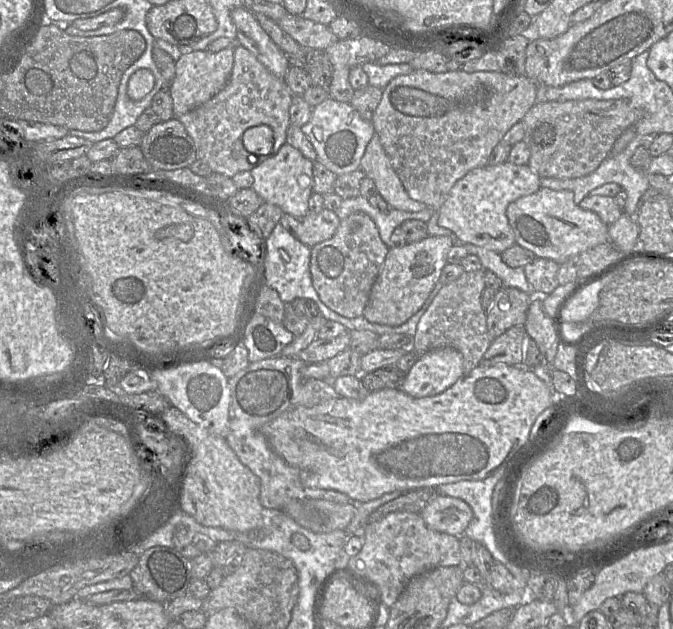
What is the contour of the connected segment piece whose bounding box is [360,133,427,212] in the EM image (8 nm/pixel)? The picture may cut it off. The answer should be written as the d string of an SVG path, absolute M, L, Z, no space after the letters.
M376 133L366 147L360 169L374 181L377 192L390 207L407 212L419 212L427 208L424 203L409 197Z

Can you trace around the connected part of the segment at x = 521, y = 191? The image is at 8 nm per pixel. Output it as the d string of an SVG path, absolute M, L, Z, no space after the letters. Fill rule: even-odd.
M506 161L498 165L486 165L468 172L459 179L439 208L439 226L449 229L456 239L502 253L516 244L513 229L506 214L508 205L540 189L540 177L529 165L516 165Z

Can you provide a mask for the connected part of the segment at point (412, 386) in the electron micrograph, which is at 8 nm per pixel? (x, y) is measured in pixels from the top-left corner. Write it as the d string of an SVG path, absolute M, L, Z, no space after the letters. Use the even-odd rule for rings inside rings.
M451 347L421 354L400 387L413 398L435 396L451 387L463 374L463 356Z

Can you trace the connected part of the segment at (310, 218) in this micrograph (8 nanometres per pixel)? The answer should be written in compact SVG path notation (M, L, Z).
M324 208L319 213L307 213L301 219L298 240L312 248L334 236L340 224L337 214Z

